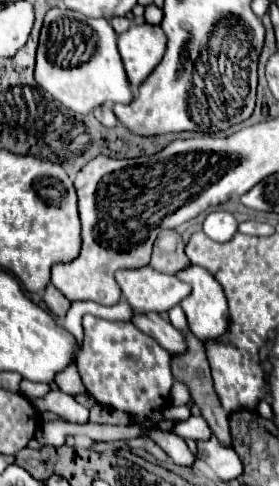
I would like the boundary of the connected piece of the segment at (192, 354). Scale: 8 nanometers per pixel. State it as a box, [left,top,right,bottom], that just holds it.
[172,330,230,446]

